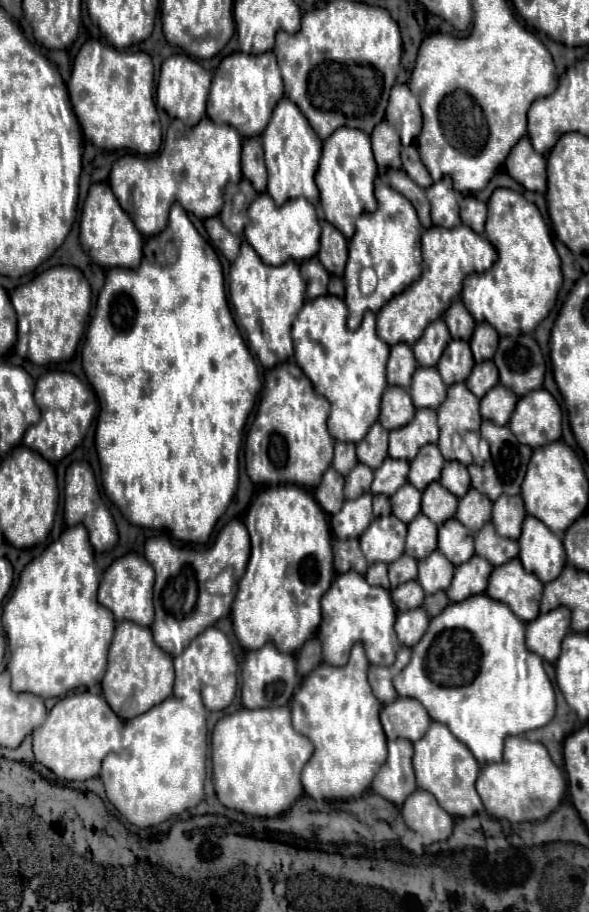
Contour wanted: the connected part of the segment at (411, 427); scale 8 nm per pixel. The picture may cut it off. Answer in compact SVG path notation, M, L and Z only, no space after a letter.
M418 409L414 419L402 429L390 431L388 453L392 459L412 461L422 445L438 441L438 423L434 409Z

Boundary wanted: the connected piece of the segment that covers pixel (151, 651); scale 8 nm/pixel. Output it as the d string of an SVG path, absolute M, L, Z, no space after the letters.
M120 621L116 625L114 639L108 649L108 667L102 679L102 691L108 705L118 713L120 719L132 719L146 709L158 705L172 695L174 685L174 665L172 657L154 645L152 633L148 627L136 625L132 621Z

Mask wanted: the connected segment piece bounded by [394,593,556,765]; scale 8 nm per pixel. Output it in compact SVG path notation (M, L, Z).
M484 593L460 603L450 603L440 615L430 619L422 641L412 647L410 663L394 677L394 689L400 697L418 699L434 721L446 725L452 735L472 751L478 763L502 761L502 745L508 735L522 735L544 727L552 721L556 709L554 689L542 659L524 645L524 629L526 623L514 617L508 605L502 605Z

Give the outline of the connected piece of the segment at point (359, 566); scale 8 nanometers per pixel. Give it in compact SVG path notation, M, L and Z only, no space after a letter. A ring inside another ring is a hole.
M346 539L346 541L336 541L334 543L334 551L340 559L340 565L350 569L350 571L356 571L360 575L366 573L368 569L368 563L366 559L362 557L362 549L358 545L358 539Z

